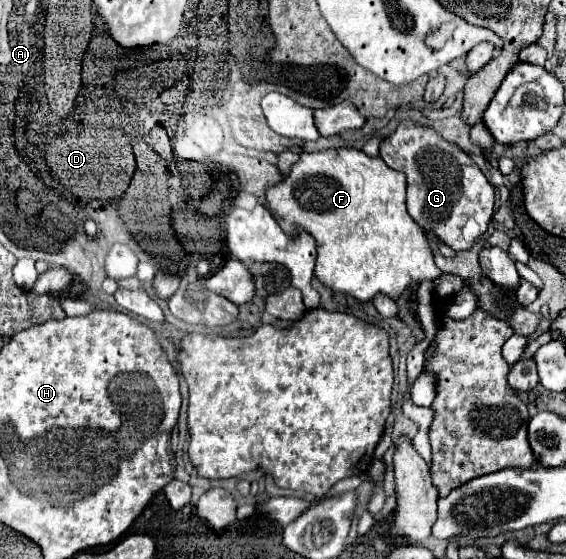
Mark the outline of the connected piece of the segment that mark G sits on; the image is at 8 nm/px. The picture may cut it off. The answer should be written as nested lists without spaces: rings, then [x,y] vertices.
[[[403,120],[393,136],[381,142],[383,162],[407,176],[407,212],[423,228],[453,250],[469,250],[493,220],[495,190],[477,164],[435,130]]]

